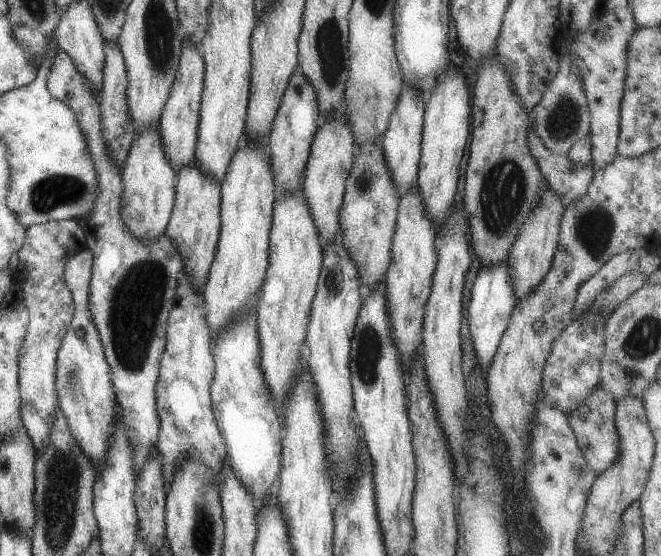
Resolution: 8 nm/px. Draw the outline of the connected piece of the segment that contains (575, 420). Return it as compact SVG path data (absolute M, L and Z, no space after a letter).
M599 385L593 388L593 392L587 396L587 400L583 400L583 404L579 404L573 412L566 416L569 428L571 428L573 436L575 436L587 466L597 476L607 470L615 462L615 458L619 456L619 436L615 432L613 412L615 412L613 398L607 396L607 390L603 390Z

